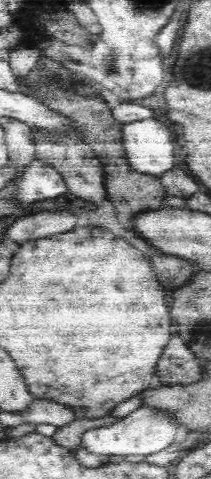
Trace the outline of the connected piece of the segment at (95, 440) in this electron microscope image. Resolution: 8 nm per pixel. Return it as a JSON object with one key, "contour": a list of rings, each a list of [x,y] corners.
{"contour":[[[147,408],[133,410],[120,420],[94,427],[82,435],[82,447],[95,455],[149,455],[174,444],[177,427],[166,415]]]}

